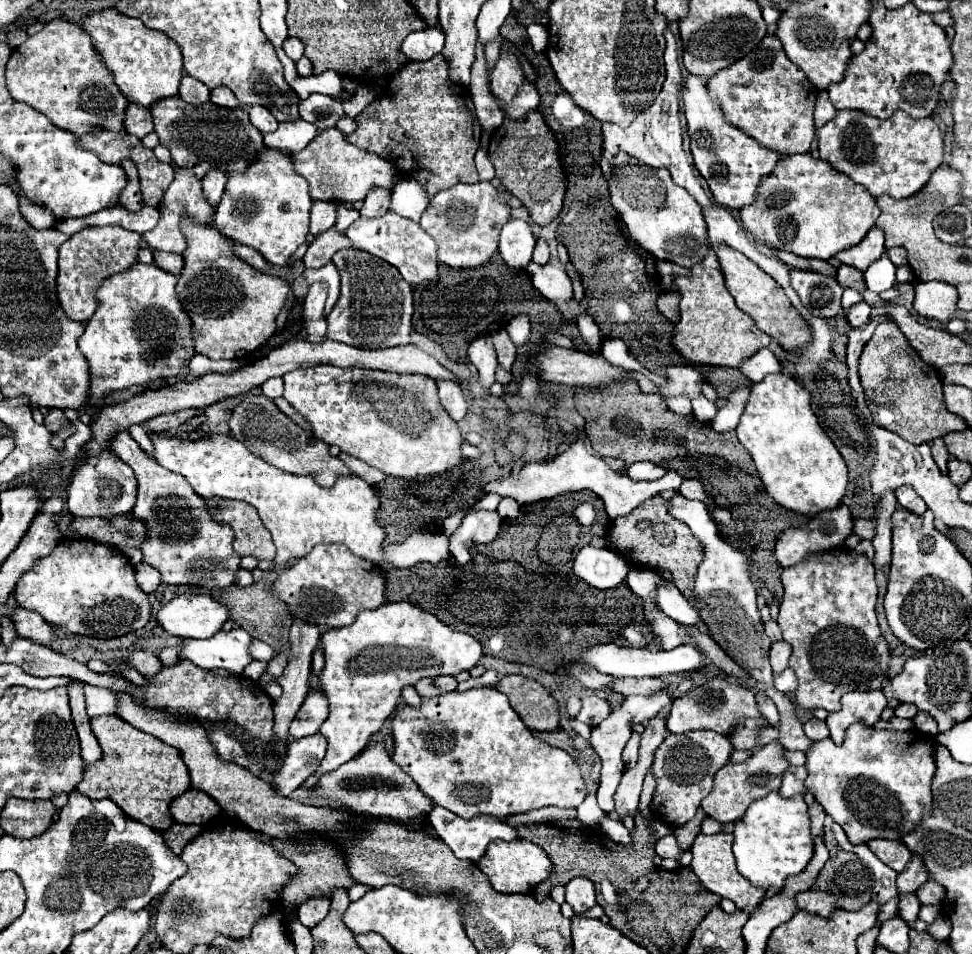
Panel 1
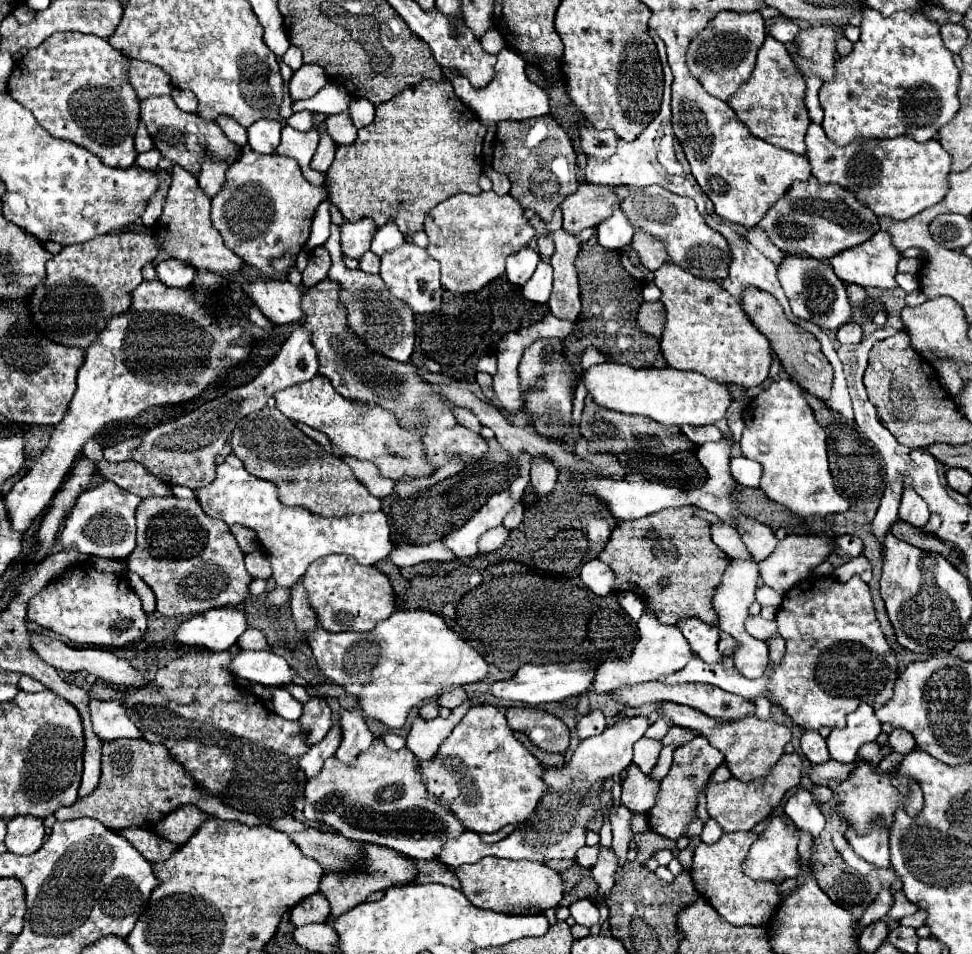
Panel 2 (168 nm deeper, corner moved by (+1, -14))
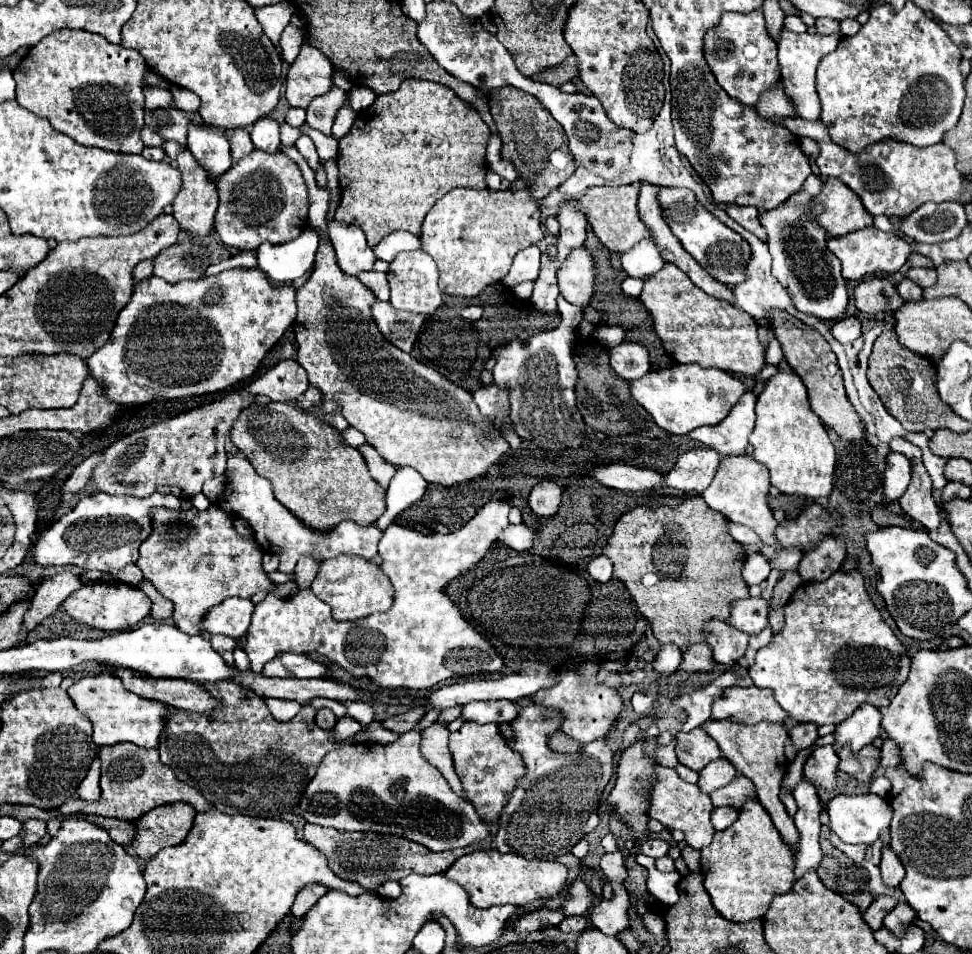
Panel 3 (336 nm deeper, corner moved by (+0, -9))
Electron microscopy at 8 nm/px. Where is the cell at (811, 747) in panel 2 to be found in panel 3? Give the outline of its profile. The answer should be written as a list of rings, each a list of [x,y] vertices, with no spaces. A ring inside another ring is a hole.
[[[818,746],[804,764],[804,778],[822,790],[836,788],[836,772],[838,772],[838,756],[832,746]]]

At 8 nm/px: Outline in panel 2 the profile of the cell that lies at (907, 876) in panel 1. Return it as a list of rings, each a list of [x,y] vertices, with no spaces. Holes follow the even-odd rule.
[[[897,889],[893,893],[893,907],[889,911],[889,919],[901,919],[915,911],[917,911],[917,907],[913,907],[913,903],[909,903],[909,899],[905,899],[905,895],[901,895],[901,889]]]

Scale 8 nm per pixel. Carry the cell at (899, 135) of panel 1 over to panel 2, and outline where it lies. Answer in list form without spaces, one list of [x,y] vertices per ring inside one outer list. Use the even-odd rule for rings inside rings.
[[[811,123],[805,143],[813,175],[821,183],[837,183],[851,191],[877,215],[889,215],[903,221],[927,207],[933,207],[947,193],[951,155],[939,145],[937,139],[917,143],[909,135],[899,135],[893,139],[855,139],[845,147],[837,147],[837,143],[825,135],[821,125]]]

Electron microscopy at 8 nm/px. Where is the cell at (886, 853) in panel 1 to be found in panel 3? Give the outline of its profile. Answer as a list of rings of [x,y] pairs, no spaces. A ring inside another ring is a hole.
[[[840,794],[834,796],[826,806],[826,812],[830,816],[830,828],[836,832],[844,842],[848,844],[872,844],[880,838],[880,832],[888,828],[892,818],[892,806],[888,798],[876,796],[876,794]]]

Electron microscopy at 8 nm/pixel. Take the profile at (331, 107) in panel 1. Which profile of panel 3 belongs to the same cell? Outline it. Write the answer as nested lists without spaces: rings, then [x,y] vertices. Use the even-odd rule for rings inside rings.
[[[290,108],[286,112],[286,124],[300,128],[304,122],[306,122],[306,110],[302,110],[302,108]]]

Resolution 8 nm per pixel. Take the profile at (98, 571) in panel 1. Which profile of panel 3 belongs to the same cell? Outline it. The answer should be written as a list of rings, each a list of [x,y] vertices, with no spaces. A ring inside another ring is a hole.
[[[82,584],[82,588],[72,592],[62,604],[62,608],[72,618],[76,618],[76,620],[80,620],[92,628],[106,630],[106,632],[130,630],[130,628],[138,626],[150,614],[150,606],[152,606],[150,598],[140,588],[134,588],[128,584],[122,584],[122,586],[116,586],[116,584],[110,584],[110,586]]]

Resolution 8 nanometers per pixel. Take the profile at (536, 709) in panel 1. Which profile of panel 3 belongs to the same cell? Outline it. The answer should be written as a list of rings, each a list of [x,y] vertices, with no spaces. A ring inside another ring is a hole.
[[[558,730],[558,732],[554,732],[554,734],[550,736],[548,746],[550,746],[554,752],[566,752],[566,754],[572,754],[572,752],[576,752],[576,750],[580,748],[580,744],[574,742],[574,740],[570,740],[562,730]]]

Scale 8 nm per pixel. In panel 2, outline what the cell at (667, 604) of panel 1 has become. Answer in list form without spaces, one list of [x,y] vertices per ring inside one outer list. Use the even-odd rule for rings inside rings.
[[[679,619],[677,627],[691,645],[691,651],[705,663],[717,663],[723,657],[731,655],[737,647],[737,641],[731,639],[717,625],[707,625],[699,619]]]

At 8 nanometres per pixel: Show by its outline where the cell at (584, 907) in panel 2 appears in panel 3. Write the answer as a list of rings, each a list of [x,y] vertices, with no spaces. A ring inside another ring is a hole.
[[[614,888],[612,900],[600,900],[590,910],[591,924],[604,934],[616,936],[622,930],[628,930],[630,926],[628,908],[630,908],[630,896],[626,888]]]

